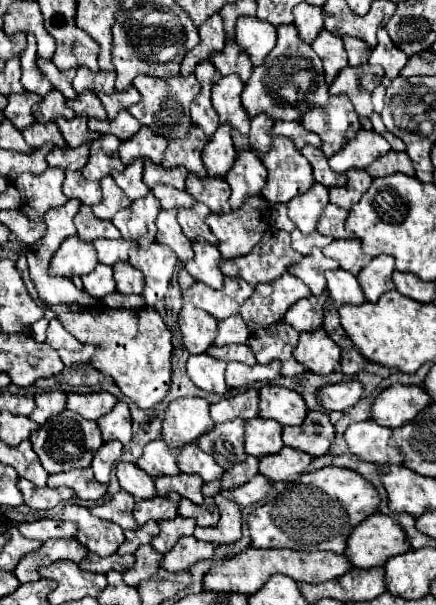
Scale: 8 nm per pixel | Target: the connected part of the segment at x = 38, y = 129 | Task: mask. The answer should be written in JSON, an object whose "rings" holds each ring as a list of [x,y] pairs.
{"rings":[[[34,122],[34,124],[30,124],[30,128],[22,130],[22,136],[24,136],[24,140],[32,148],[40,148],[46,142],[52,142],[56,146],[66,144],[64,138],[62,138],[62,134],[60,134],[60,130],[58,130],[58,126],[56,126],[56,122],[50,122],[50,124],[38,124],[38,122]]]}

